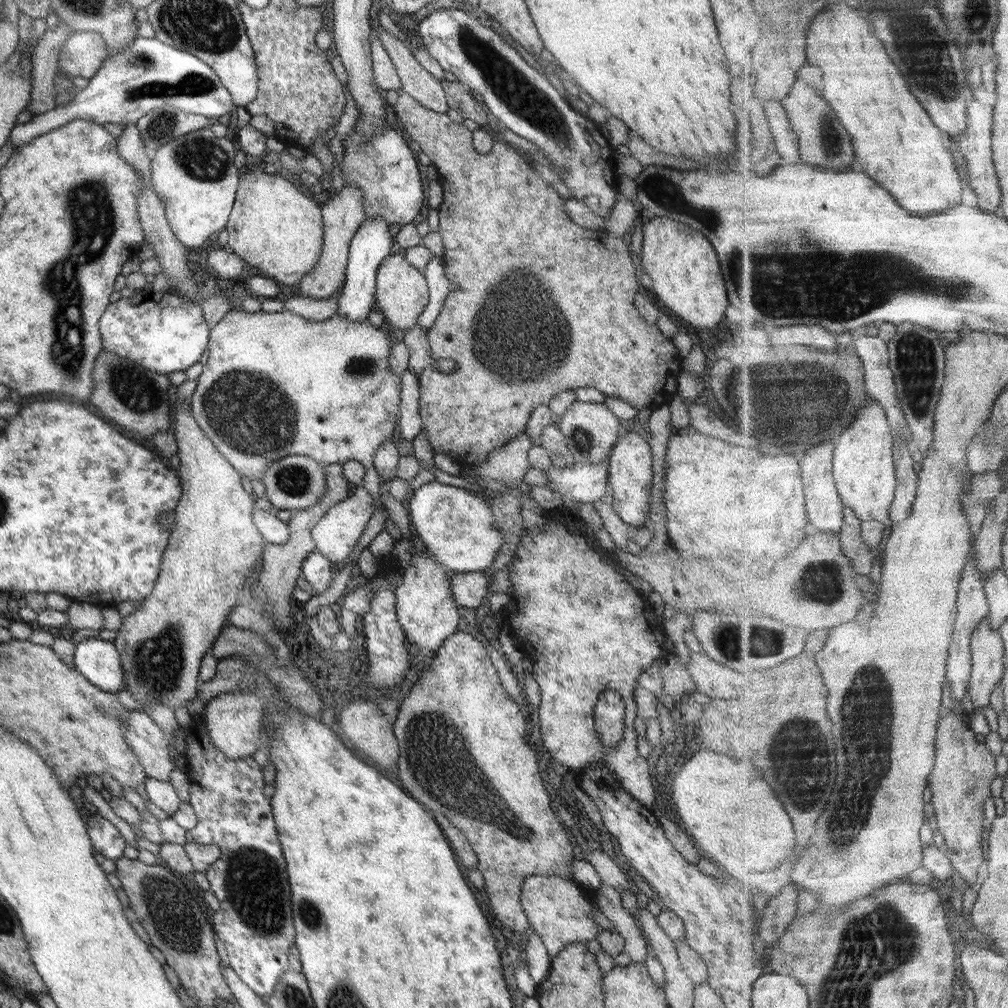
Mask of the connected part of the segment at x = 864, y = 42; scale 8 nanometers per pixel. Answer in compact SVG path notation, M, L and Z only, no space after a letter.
M838 2L823 7L810 24L806 35L806 54L808 62L823 71L823 97L827 98L828 103L831 102L836 112L839 110L839 118L843 118L843 124L847 130L851 130L851 136L855 138L855 154L859 154L857 162L863 166L863 170L871 174L871 178L879 185L887 186L886 189L899 202L903 202L911 214L933 216L939 214L939 210L960 205L964 182L961 182L961 172L956 167L954 156L941 140L947 134L935 126L931 116L909 90L905 78L885 52L881 40L873 36L865 16L848 2Z

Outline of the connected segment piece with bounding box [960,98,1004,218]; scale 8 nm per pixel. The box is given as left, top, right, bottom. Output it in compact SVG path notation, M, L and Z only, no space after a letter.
M974 98L968 103L967 128L960 138L962 152L965 154L970 178L970 186L977 194L977 206L981 207L985 214L995 214L1003 218L1004 208L1003 193L997 176L993 150L993 125L994 125L994 105L979 104Z

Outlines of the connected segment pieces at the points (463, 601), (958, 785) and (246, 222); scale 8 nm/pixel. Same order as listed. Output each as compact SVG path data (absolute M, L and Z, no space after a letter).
M450 572L449 580L456 604L465 608L477 608L487 594L490 578L483 572Z
M944 711L938 725L936 738L935 769L929 777L940 834L946 841L946 851L956 872L973 885L979 880L979 866L985 862L983 856L983 804L991 796L991 784L998 778L995 770L995 755L986 744L977 742L977 734L970 730L968 719L961 719L951 711Z
M242 170L238 177L232 210L224 229L229 234L226 247L231 250L231 253L263 272L275 283L286 286L297 285L305 274L314 269L321 255L324 235L319 214L320 207L321 205L318 205L315 200L299 193L297 188L287 181L287 177L284 178L281 174L267 174L262 170L247 173L246 170Z

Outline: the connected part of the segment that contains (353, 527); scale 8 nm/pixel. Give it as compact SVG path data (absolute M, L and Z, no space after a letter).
M359 485L356 486L353 496L347 497L342 502L329 508L311 531L315 550L319 551L332 564L343 560L353 550L353 546L357 544L371 512L375 509L371 505L372 502L373 500L371 500L369 494Z

